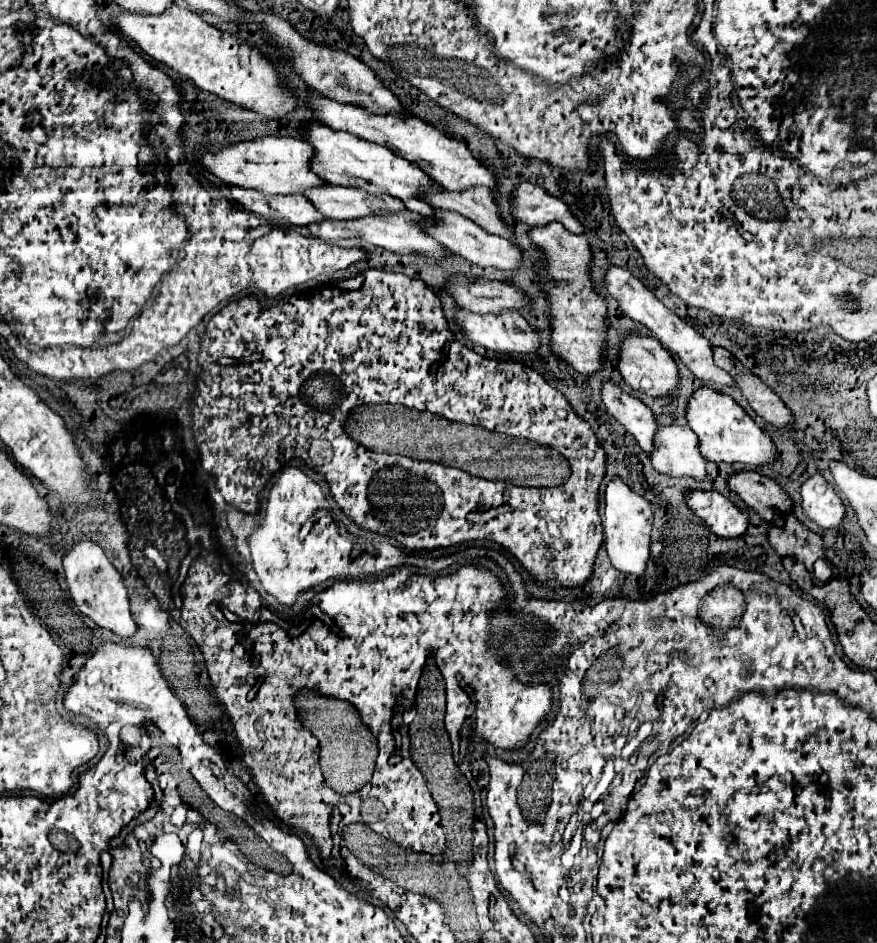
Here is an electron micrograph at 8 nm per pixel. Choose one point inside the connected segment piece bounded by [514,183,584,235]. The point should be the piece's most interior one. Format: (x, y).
(534, 205)

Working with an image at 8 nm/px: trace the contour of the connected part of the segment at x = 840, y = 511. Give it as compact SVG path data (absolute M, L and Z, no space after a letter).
M814 475L802 485L802 507L824 529L840 527L846 513L842 499L822 475Z

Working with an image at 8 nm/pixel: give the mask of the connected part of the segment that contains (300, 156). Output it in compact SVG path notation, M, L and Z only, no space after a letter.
M260 137L236 145L226 145L218 153L200 151L198 163L220 177L226 185L256 189L268 195L302 195L306 189L326 185L322 177L312 173L310 157L314 157L314 151L310 149L308 141L294 137Z

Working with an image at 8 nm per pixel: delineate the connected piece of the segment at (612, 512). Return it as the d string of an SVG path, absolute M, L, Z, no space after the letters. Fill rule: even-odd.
M614 477L606 487L606 507L604 507L604 539L606 551L612 565L636 577L642 577L646 571L646 563L650 559L650 531L652 531L652 509L650 503L634 493L620 477Z

